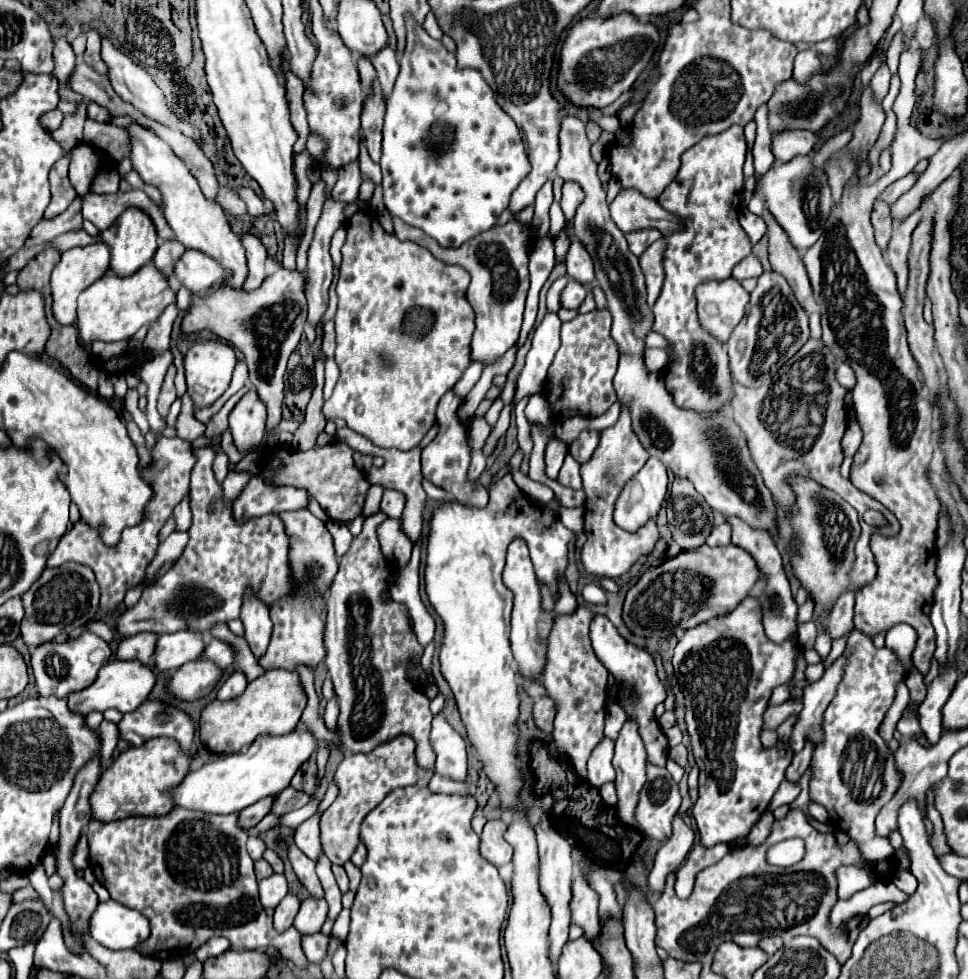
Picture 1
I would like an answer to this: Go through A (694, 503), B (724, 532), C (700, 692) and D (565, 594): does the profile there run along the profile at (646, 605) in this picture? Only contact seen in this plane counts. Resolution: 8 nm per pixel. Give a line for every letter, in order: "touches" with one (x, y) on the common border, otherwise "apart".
A: touches (694, 548)
B: touches (717, 546)
C: touches (717, 616)
D: apart

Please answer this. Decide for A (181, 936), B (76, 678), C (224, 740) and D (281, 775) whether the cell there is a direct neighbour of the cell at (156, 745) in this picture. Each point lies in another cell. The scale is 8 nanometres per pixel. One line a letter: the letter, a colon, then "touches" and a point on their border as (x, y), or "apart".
A: touches (133, 815)
B: apart
C: apart
D: touches (181, 780)

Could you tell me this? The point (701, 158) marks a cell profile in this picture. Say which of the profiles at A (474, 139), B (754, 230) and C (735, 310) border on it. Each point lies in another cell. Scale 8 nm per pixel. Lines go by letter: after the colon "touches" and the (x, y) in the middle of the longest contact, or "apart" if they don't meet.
A: apart
B: touches (742, 227)
C: touches (697, 311)

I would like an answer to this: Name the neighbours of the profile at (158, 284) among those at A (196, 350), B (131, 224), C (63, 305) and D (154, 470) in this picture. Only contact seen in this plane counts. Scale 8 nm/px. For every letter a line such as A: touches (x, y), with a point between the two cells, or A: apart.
A: apart
B: touches (131, 273)
C: touches (82, 292)
D: apart

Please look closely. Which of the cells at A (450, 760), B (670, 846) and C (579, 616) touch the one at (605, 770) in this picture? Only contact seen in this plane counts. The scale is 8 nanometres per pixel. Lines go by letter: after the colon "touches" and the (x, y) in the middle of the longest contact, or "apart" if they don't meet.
A: apart
B: apart
C: touches (590, 756)

